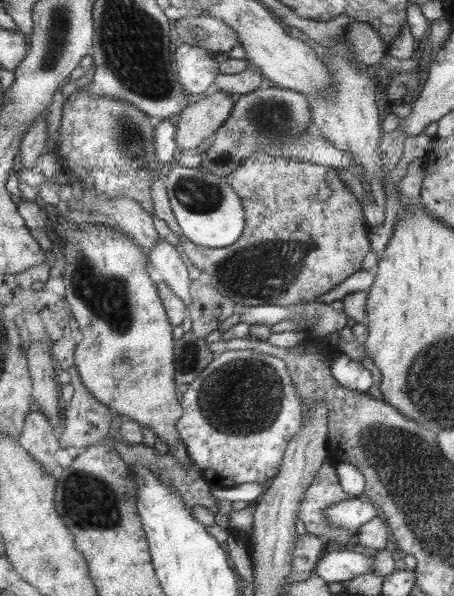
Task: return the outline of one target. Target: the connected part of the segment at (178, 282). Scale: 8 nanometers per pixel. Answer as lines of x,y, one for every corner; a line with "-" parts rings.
160,239
146,250
146,254
150,256
152,266
159,272
161,281
175,296
182,300
187,309
190,301
189,287
192,280
188,279
186,265
180,260
175,246

